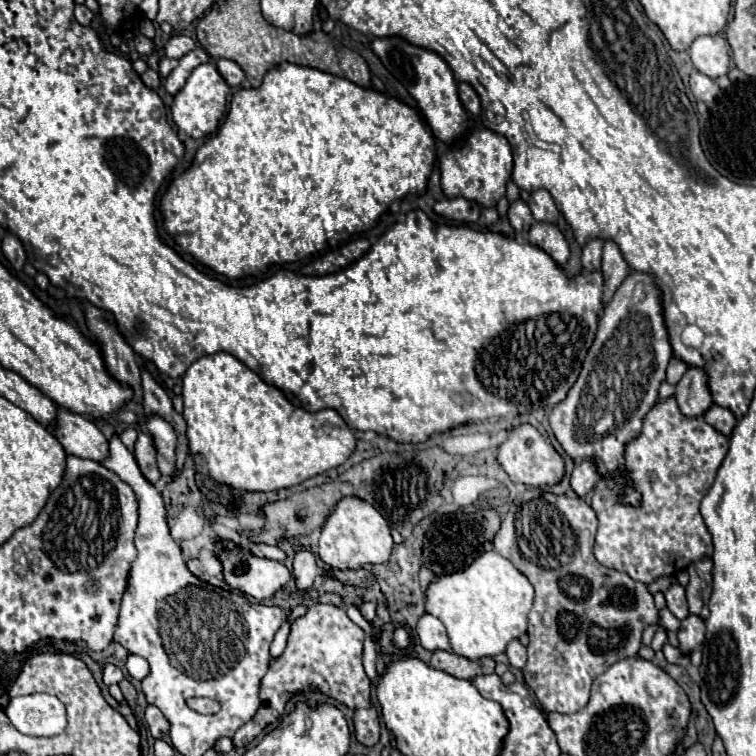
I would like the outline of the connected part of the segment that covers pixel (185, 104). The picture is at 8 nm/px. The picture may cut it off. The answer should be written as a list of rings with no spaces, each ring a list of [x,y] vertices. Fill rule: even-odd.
[[[213,60],[197,66],[191,72],[191,76],[187,78],[187,84],[173,96],[173,104],[171,104],[173,122],[177,124],[179,130],[185,130],[191,138],[203,138],[203,136],[211,134],[213,130],[217,130],[217,126],[225,114],[227,92],[229,92],[229,86],[223,80],[223,76],[219,74]]]

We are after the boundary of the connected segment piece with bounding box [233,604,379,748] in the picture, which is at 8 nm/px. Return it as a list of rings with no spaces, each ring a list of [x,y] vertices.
[[[313,604],[309,612],[295,620],[291,626],[291,636],[283,656],[273,658],[267,674],[259,686],[261,706],[251,722],[241,728],[233,746],[241,748],[253,742],[267,724],[279,720],[285,712],[285,704],[293,694],[323,692],[325,696],[341,702],[355,712],[355,736],[363,746],[375,746],[379,742],[379,714],[371,702],[371,682],[361,666],[361,652],[365,642],[365,630],[353,624],[345,610],[333,604]]]

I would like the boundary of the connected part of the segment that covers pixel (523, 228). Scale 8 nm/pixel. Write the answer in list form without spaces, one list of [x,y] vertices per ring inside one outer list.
[[[525,200],[511,202],[509,210],[507,210],[507,218],[509,218],[509,222],[511,222],[511,226],[515,228],[517,234],[525,234],[531,228],[531,222],[535,222]]]

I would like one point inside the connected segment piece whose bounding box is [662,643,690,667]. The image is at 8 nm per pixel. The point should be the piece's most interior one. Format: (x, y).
(673, 655)

